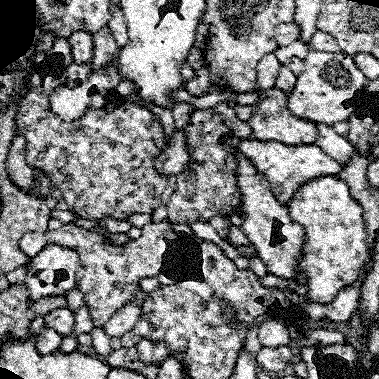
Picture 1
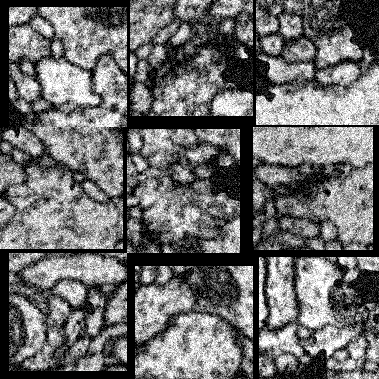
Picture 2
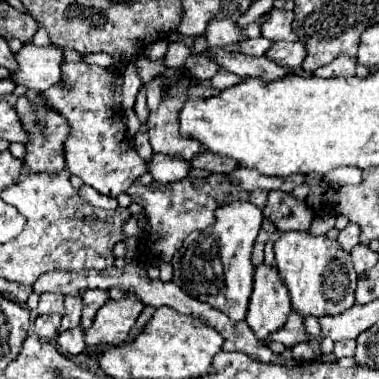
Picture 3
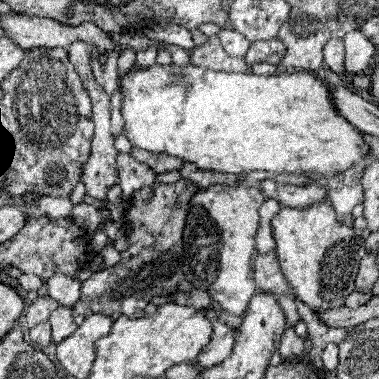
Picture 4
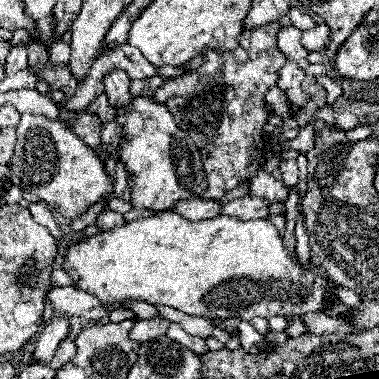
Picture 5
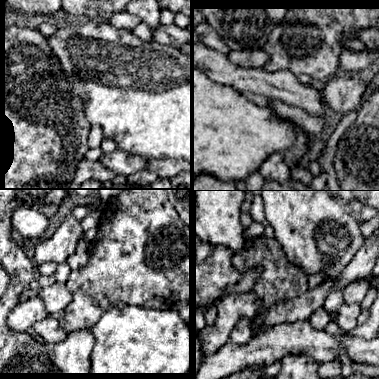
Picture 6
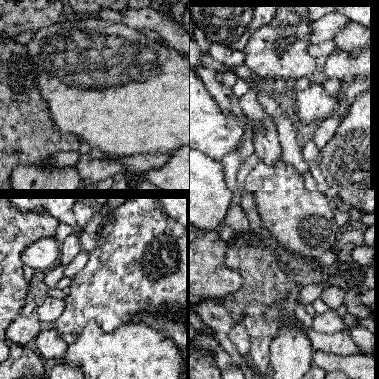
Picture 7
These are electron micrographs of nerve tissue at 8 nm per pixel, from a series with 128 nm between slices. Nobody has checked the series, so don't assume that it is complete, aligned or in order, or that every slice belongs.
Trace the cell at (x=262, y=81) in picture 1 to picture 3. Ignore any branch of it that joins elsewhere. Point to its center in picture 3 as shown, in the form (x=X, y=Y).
(x=289, y=215)

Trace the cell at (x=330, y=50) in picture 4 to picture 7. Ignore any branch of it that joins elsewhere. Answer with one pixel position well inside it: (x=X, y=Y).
(x=355, y=37)

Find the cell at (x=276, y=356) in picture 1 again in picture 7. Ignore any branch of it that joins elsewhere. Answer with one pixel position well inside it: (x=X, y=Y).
(x=49, y=343)

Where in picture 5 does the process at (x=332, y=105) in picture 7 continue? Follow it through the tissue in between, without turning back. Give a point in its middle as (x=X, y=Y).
(x=49, y=337)

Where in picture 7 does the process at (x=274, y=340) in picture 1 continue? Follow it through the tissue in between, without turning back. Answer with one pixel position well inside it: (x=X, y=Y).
(x=24, y=329)

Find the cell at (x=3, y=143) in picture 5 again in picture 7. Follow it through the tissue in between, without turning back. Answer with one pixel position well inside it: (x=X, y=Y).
(x=334, y=297)

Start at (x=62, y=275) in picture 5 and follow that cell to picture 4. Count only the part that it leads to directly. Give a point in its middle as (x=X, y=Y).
(x=378, y=149)

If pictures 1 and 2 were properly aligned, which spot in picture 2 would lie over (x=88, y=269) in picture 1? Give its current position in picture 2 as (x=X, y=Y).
(x=97, y=119)

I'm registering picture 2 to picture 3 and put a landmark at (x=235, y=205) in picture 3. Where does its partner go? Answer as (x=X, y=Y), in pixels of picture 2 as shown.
(x=224, y=207)

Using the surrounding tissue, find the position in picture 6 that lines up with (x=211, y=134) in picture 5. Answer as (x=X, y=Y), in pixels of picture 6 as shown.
(x=160, y=233)

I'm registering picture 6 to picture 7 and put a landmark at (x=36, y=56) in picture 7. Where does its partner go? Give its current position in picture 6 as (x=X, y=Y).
(x=42, y=47)

